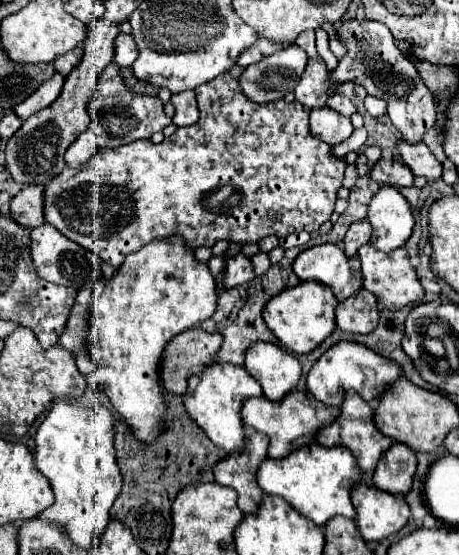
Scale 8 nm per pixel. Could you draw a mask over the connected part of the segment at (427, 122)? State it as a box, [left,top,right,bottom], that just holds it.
[328,19,436,145]

